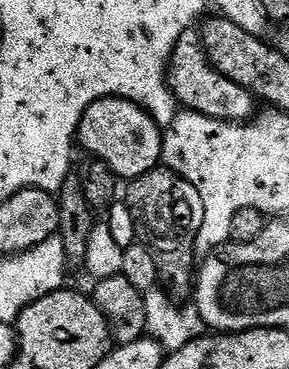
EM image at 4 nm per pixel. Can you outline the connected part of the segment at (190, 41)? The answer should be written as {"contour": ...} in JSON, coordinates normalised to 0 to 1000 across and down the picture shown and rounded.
{"contour":[[[682,76],[637,84],[637,95],[609,106],[588,173],[574,179],[574,222],[633,298],[765,328],[862,328],[882,314],[879,255],[803,225],[803,214],[761,203],[761,192],[747,192],[747,182],[727,176],[699,117],[696,87]]]}

